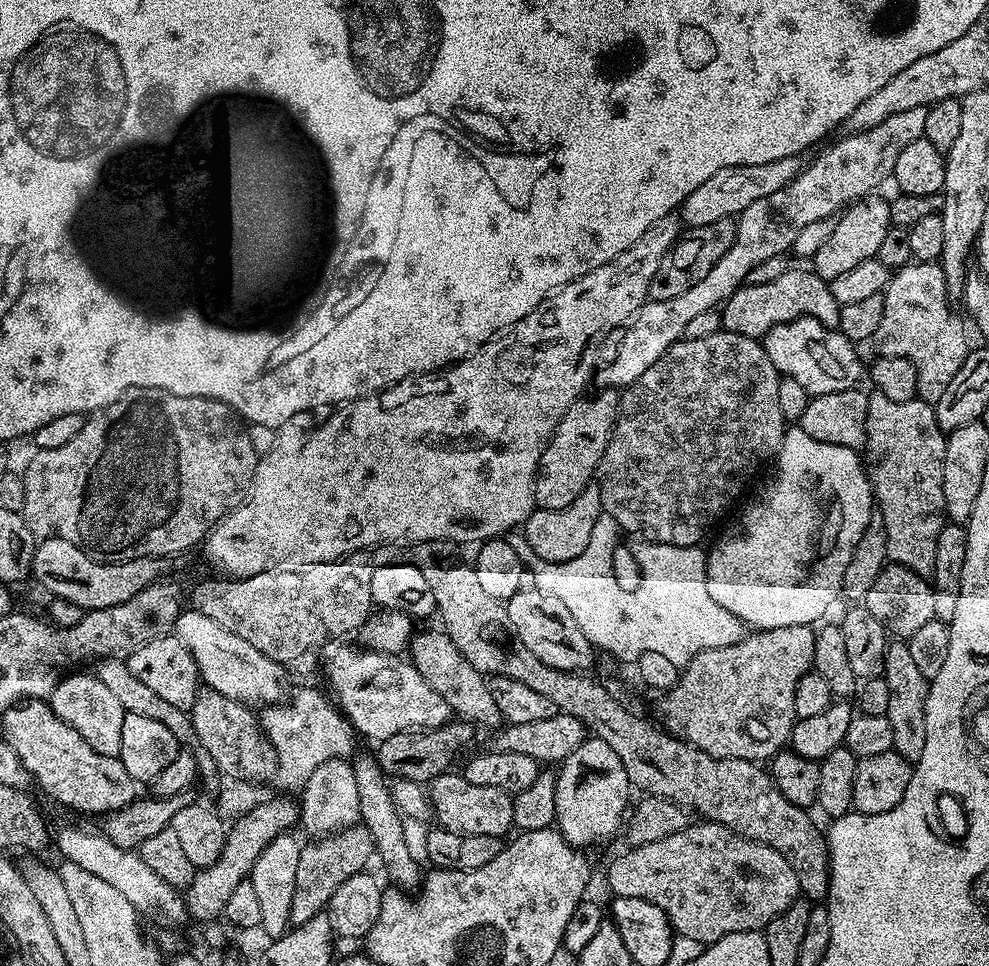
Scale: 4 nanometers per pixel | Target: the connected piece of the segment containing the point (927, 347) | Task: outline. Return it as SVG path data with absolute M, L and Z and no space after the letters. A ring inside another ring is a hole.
M909 262L891 273L883 293L884 309L874 337L875 351L881 357L908 359L916 368L919 399L935 405L954 374L962 370L970 351L964 324L948 305L944 269L936 262Z

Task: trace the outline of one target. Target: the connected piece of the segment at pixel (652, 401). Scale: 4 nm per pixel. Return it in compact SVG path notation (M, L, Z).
M723 330L710 334L708 337L687 339L681 338L671 344L628 388L620 392L620 410L616 414L616 426L612 430L612 438L608 442L608 448L600 459L600 465L596 471L594 482L600 491L601 509L610 518L616 520L616 525L625 533L633 532L645 541L653 544L669 544L679 548L694 548L701 543L700 539L719 522L724 516L724 511L739 498L748 484L748 479L759 470L760 464L773 459L777 450L782 446L782 438L786 431L786 422L782 418L782 409L778 407L778 382L780 373L770 362L763 343L759 339L743 336L737 332L725 332Z

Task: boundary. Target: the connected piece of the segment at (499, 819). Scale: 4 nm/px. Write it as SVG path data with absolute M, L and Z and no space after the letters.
M456 770L443 772L430 781L427 789L432 805L432 816L441 829L460 832L462 835L496 835L507 837L512 823L512 796L494 786L474 786Z

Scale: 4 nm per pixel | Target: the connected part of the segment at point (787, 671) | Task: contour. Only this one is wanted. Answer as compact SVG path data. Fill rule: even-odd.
M807 624L761 628L749 631L738 642L721 648L705 648L691 662L685 664L677 682L669 688L660 704L663 727L672 735L694 745L719 760L771 761L789 743L792 725L798 717L794 694L798 682L813 671L817 633Z

